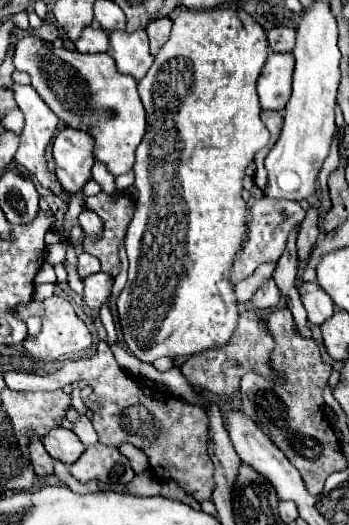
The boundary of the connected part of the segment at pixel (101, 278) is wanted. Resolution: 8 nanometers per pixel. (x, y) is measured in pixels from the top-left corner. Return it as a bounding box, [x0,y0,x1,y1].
[83,273,113,311]

